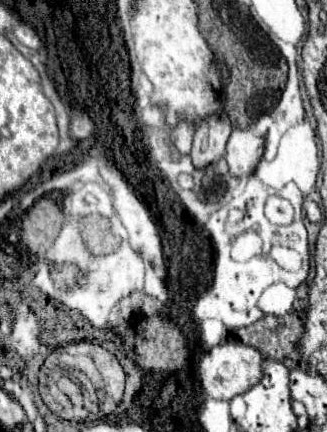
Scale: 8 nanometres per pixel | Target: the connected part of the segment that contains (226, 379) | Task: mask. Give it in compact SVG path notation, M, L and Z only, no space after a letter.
M226 343L226 345L212 347L202 357L202 361L198 363L198 371L200 371L202 387L210 397L232 399L240 393L246 393L248 389L252 389L260 381L260 377L262 377L262 357L254 347L240 345L240 343Z

